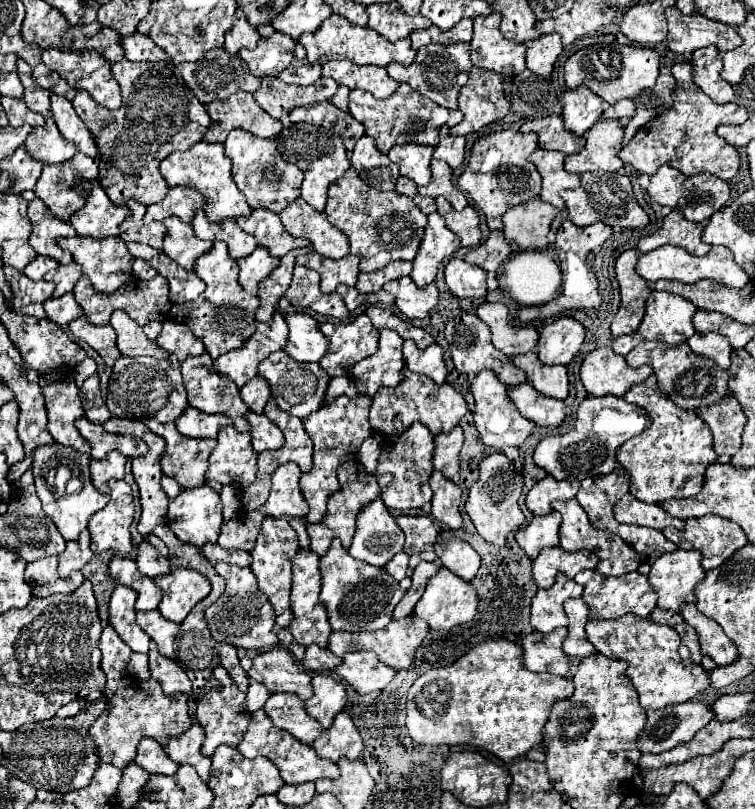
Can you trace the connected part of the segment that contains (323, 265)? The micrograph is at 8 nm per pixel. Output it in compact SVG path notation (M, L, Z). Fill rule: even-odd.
M310 251L306 255L300 255L298 263L320 273L320 289L322 289L322 293L336 291L336 287L340 283L354 287L356 279L358 279L358 273L360 273L358 271L358 263L360 263L358 255L348 255L344 259L334 261L334 259L326 259L326 257Z

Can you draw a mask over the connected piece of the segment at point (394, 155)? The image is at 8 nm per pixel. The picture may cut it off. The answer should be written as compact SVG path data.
M400 143L390 149L388 157L400 167L400 175L410 177L416 185L428 185L432 153L434 153L434 147L428 147L428 145Z

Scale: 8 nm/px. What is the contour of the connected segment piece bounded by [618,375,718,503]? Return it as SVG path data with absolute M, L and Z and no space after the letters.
M654 375L644 383L634 385L624 399L644 407L652 417L650 431L642 431L618 449L618 463L630 473L630 493L644 503L662 503L672 497L696 495L702 489L706 467L718 457L706 423L694 411L676 407L674 401L656 385Z

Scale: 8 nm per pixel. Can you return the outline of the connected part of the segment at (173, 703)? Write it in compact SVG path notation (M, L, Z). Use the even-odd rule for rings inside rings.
M148 679L148 681L134 681L110 697L108 707L90 725L90 739L98 749L100 763L112 763L124 769L128 763L134 761L140 739L152 737L160 745L166 745L172 737L178 737L186 729L190 729L190 725L192 719L188 715L188 697L182 693L170 697L162 691L158 681Z

